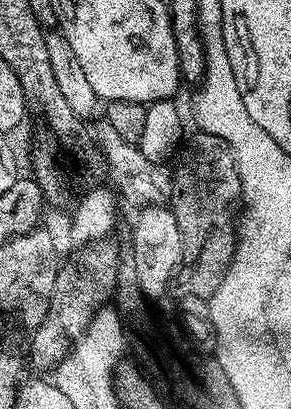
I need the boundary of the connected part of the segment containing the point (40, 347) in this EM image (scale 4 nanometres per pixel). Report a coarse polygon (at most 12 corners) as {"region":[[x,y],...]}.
{"region":[[79,247],[61,265],[30,364],[57,369],[111,303],[120,248]]}

